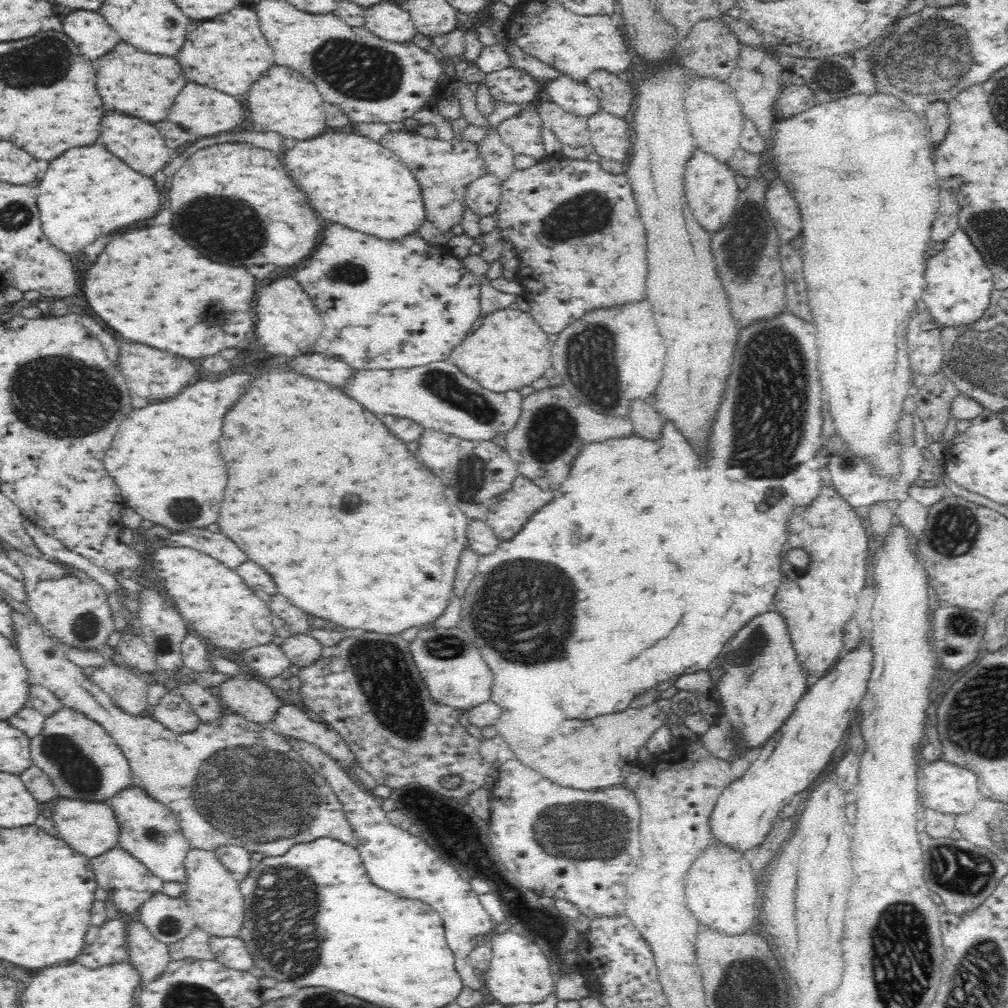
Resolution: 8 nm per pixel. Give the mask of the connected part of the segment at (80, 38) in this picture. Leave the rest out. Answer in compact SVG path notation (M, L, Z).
M72 12L64 18L64 32L74 40L78 50L92 62L112 52L120 42L106 19L96 12Z

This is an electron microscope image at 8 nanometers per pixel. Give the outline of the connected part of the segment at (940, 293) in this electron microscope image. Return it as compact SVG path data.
M962 226L943 240L938 253L926 262L926 292L921 305L941 326L967 328L982 316L994 290L993 274L969 233Z

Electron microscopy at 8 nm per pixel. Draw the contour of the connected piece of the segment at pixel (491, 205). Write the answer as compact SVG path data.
M492 173L475 180L466 190L466 204L479 217L492 214L502 196L502 182Z

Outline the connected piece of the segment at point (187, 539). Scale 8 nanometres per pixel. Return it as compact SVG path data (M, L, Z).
M206 529L172 532L172 546L188 547L222 562L228 568L236 568L246 562L246 554L223 533L214 534Z

